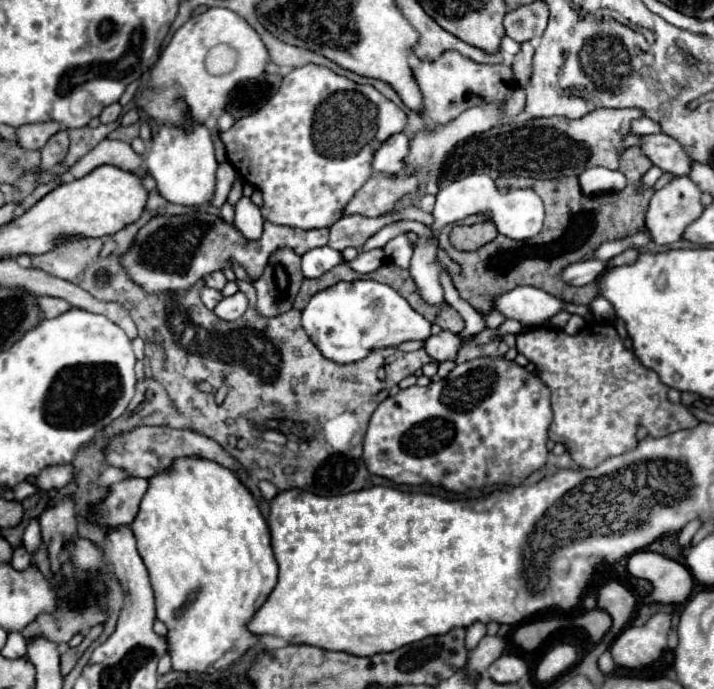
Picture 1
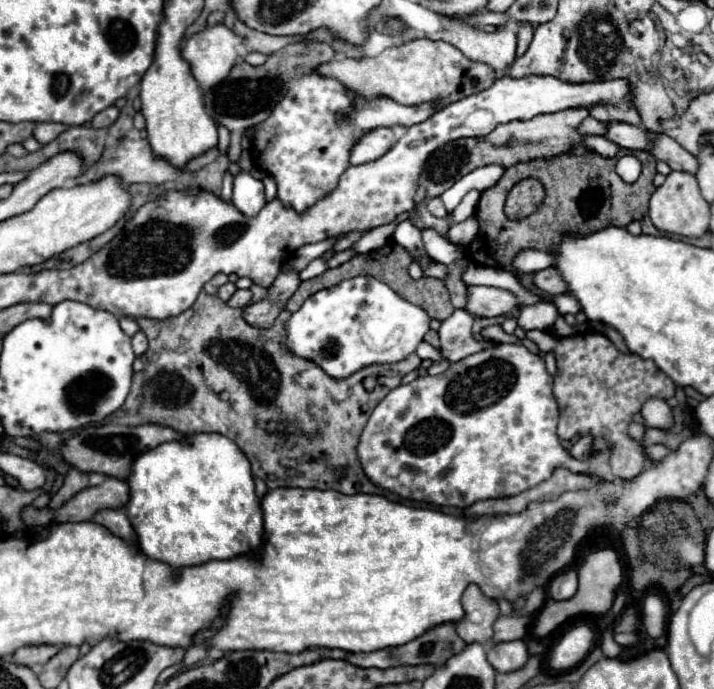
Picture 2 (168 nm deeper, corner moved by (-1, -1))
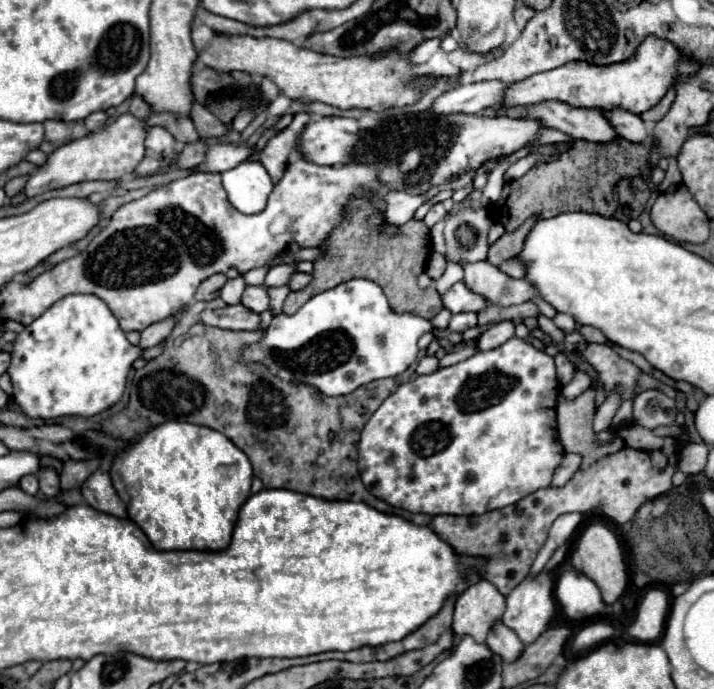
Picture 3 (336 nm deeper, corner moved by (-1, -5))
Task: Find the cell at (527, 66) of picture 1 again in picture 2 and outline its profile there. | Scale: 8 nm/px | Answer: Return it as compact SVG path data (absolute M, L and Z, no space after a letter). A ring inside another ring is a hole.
M521 24L519 26L519 36L517 36L517 56L523 56L527 52L531 40L533 40L531 24Z

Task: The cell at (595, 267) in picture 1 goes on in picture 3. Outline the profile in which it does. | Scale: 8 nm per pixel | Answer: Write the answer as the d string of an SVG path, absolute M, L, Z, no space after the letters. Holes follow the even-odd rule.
M487 260L465 264L463 270L467 274L467 288L483 296L489 304L515 306L515 304L533 300L539 306L541 314L553 318L557 313L550 304L541 300L541 296L533 286L529 286L525 280L511 278L509 274L501 272L497 266L489 264Z

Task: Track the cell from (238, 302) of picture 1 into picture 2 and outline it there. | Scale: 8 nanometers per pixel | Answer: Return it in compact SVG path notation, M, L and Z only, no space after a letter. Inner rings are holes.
M237 290L227 304L231 308L245 308L249 304L249 300L251 300L251 292L249 290Z

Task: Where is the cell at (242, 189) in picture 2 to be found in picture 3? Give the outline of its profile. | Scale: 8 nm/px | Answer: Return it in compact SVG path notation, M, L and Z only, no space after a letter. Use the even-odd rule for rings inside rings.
M245 160L221 176L227 198L239 212L257 214L265 208L273 188L271 178L261 162Z

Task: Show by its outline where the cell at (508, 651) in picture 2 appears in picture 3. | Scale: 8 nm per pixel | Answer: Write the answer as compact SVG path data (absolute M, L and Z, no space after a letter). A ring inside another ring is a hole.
M497 620L487 636L487 646L499 654L505 662L509 660L517 660L517 656L523 652L525 644L519 640L519 636L511 630L505 628L505 624L501 624L501 620Z

